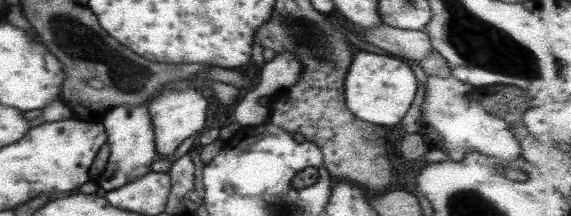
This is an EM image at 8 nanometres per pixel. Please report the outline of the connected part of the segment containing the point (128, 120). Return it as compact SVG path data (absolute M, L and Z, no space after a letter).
M146 100L146 102L144 102L144 104L140 104L139 106L134 106L133 108L129 108L128 106L119 106L119 107L113 107L111 110L109 110L109 112L107 112L107 114L105 114L105 116L102 118L102 125L104 126L104 130L107 133L106 136L106 143L108 144L109 147L109 158L107 160L107 164L105 164L105 168L104 170L100 173L100 175L97 177L97 180L95 181L95 184L97 186L97 188L101 188L101 190L104 190L106 193L113 191L117 188L121 188L121 186L127 184L127 183L131 183L137 179L139 179L139 177L144 176L145 174L150 172L150 166L151 163L156 159L156 148L154 145L154 132L153 132L153 127L150 121L150 116L149 113L147 112L147 107L146 104L148 103L148 100Z

